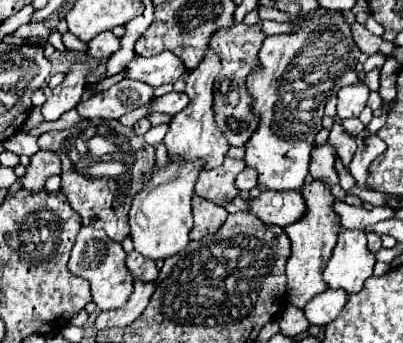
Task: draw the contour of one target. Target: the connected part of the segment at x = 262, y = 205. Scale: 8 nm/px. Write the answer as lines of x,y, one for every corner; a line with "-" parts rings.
260,192
256,200
250,200
246,204
242,198
228,200
226,204
218,204
226,208
226,212
240,212
240,210
250,210
254,212
264,224
274,224
274,226
286,226
304,216
304,200
300,192

